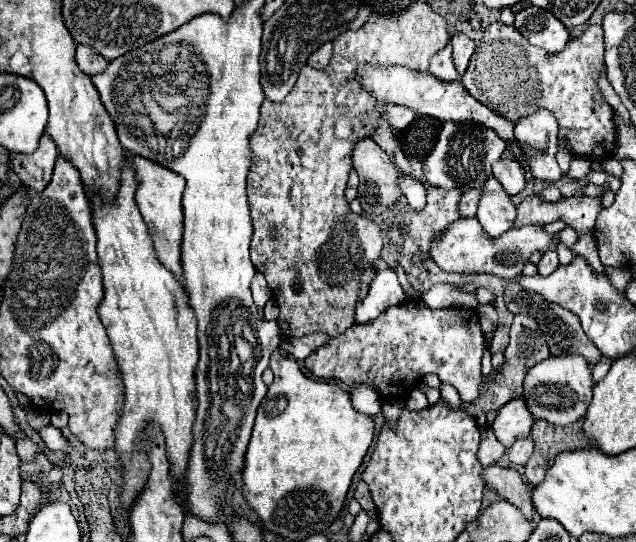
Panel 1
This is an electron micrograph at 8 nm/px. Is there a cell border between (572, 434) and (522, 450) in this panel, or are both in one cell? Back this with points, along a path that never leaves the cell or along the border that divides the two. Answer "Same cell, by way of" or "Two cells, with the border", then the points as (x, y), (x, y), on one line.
Two cells, with the border (525, 467), (525, 465), (528, 463), (528, 460), (530, 459), (530, 456), (532, 456), (533, 454), (535, 446), (534, 441), (529, 437)

